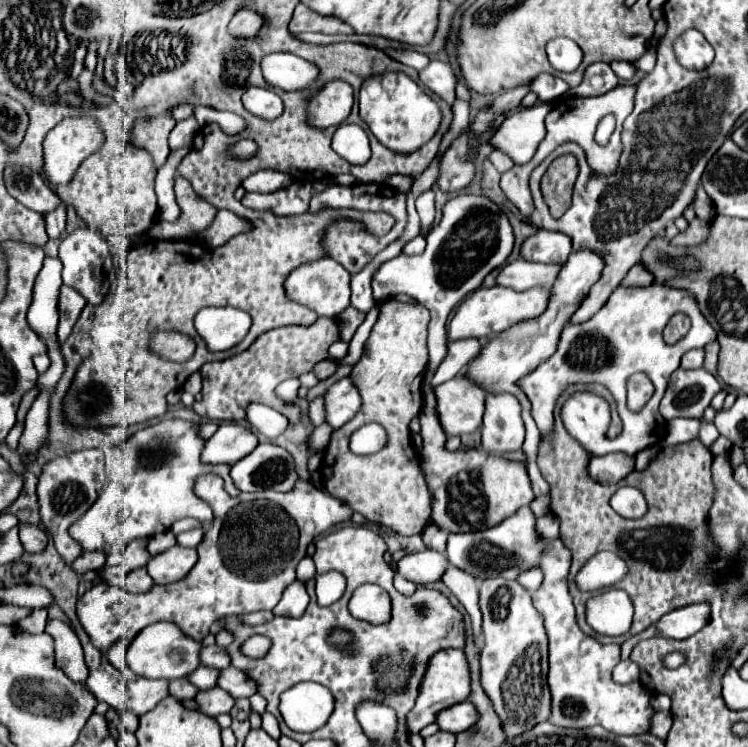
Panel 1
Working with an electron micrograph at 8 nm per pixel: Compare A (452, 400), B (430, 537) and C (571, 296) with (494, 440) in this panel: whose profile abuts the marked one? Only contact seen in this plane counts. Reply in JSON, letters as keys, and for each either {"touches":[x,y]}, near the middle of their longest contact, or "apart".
{"A":{"touches":[483,411]},"B":"apart","C":{"touches":[520,410]}}

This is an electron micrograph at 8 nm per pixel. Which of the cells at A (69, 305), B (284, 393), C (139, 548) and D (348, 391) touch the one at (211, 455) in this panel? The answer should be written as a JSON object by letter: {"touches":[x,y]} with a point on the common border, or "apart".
{"A":"apart","B":"apart","C":"apart","D":"apart"}

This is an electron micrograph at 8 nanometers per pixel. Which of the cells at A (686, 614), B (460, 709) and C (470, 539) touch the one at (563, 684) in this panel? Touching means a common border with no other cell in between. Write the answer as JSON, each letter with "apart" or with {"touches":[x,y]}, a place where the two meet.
{"A":{"touches":[620,651]},"B":"apart","C":{"touches":[540,553]}}

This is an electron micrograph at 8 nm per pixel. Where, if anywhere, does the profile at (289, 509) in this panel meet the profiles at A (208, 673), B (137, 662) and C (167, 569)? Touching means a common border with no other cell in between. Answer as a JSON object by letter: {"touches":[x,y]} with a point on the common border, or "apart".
{"A":"apart","B":{"touches":[143,629]},"C":{"touches":[185,575]}}

